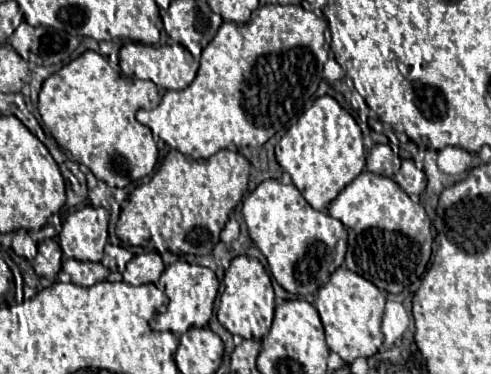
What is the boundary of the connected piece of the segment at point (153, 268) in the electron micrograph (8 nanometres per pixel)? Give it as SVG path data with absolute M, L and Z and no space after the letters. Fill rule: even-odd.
M142 253L132 257L132 261L128 263L126 271L124 271L124 281L128 285L142 285L142 283L158 283L162 271L164 271L164 263L160 259L158 253Z

